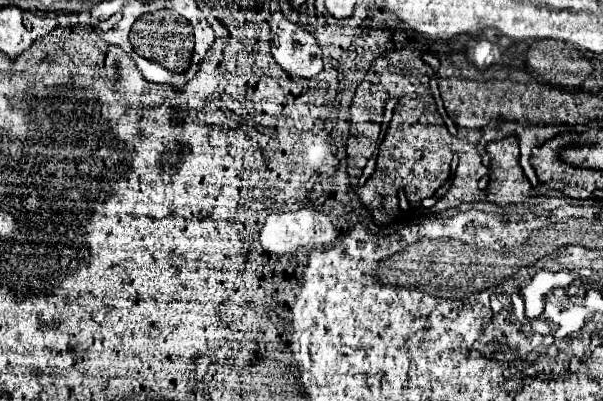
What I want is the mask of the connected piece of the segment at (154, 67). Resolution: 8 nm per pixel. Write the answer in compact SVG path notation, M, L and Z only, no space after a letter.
M134 55L133 59L147 81L154 83L166 83L181 89L193 76L184 73L174 73L153 60L144 59L140 55Z

